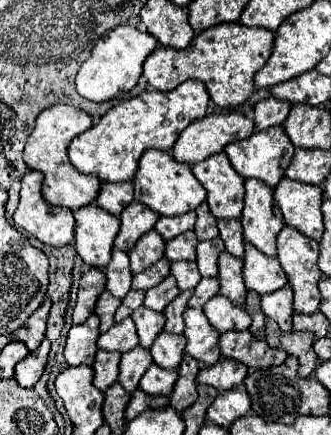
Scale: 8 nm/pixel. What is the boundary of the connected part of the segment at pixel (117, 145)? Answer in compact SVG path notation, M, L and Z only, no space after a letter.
M185 80L175 90L159 92L147 90L139 96L127 98L113 106L99 124L91 126L83 134L71 140L69 158L71 164L83 172L93 174L103 182L127 182L137 172L139 156L149 150L171 150L179 134L197 118L203 118L209 108L209 92L201 80Z

